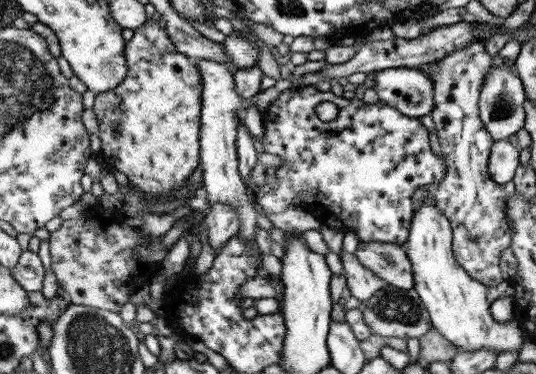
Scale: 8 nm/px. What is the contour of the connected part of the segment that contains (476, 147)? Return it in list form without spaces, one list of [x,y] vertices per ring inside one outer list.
[[[474,39],[469,45],[441,58],[433,73],[431,88],[433,109],[428,113],[435,127],[442,160],[445,164],[445,175],[439,183],[429,183],[414,191],[411,197],[413,209],[427,197],[434,199],[434,206],[447,219],[452,229],[451,249],[454,260],[465,270],[471,279],[477,280],[486,287],[496,286],[503,279],[499,272],[499,252],[510,247],[510,229],[505,221],[504,205],[506,205],[505,192],[495,182],[491,181],[488,174],[488,155],[492,144],[491,136],[485,131],[478,116],[478,97],[483,85],[487,70],[492,65],[492,57],[485,51],[485,40]]]

